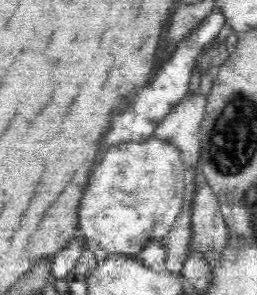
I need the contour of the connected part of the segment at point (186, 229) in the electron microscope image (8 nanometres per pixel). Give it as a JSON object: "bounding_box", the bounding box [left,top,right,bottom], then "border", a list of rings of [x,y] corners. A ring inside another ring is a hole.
{"bounding_box":[161,211,192,275],"border":[[[181,211],[172,231],[161,241],[167,250],[165,269],[173,274],[181,275],[182,265],[189,254],[192,229],[192,211]]]}

